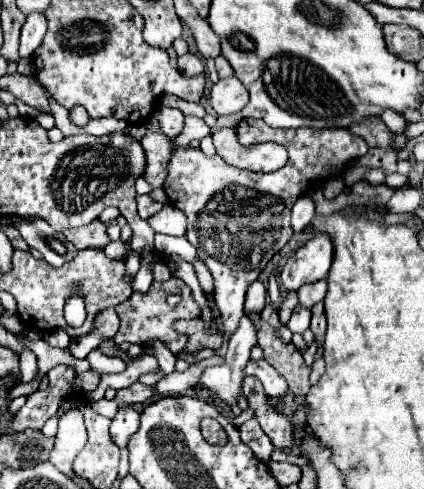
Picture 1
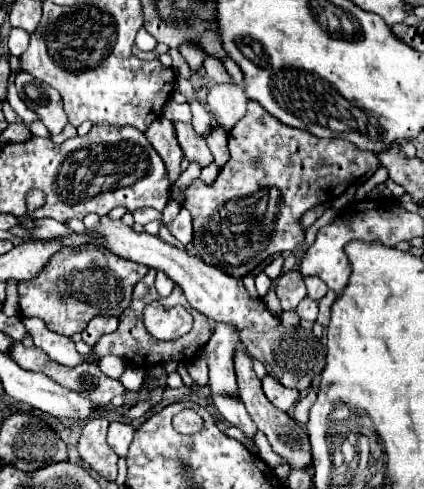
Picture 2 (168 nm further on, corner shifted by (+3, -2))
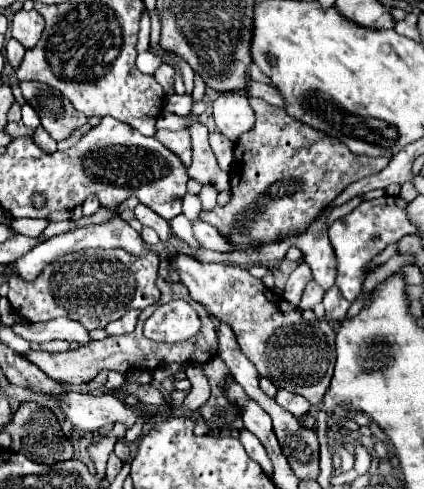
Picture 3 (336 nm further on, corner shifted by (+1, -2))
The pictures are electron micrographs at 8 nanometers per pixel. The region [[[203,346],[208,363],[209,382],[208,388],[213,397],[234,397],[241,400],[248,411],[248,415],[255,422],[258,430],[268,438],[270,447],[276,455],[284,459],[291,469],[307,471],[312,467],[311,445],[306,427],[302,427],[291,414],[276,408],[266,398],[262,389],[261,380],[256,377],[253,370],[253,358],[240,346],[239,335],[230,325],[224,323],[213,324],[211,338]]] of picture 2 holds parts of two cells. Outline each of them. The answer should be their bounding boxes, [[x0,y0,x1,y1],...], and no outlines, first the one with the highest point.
[[203,324,240,400],[233,347,312,471]]

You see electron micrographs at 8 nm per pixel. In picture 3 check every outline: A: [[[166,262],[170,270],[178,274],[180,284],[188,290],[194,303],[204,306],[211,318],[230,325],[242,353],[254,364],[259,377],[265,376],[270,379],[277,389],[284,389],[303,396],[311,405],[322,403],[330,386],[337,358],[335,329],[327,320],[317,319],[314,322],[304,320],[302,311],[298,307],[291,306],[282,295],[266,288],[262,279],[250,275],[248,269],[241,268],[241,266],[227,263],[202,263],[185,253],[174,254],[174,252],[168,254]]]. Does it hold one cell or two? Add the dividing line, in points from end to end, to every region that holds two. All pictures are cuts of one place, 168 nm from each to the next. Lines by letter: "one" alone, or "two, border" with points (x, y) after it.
A: one

